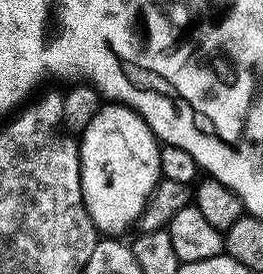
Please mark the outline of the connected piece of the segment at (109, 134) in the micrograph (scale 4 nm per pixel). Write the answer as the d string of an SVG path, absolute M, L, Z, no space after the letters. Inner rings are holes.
M105 102L97 111L90 125L82 132L78 139L80 153L80 188L88 215L97 232L108 237L123 236L123 231L131 223L135 224L144 207L152 197L152 190L160 182L160 149L155 133L148 128L148 123L138 112L123 103Z

